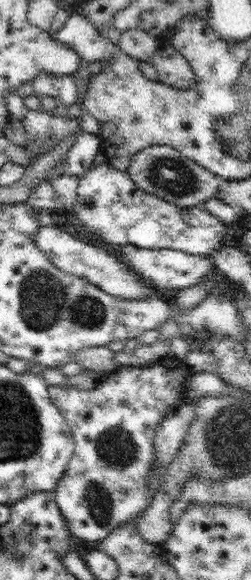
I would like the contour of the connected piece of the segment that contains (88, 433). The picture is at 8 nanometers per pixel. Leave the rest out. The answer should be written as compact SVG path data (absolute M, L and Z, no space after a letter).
M154 362L139 367L120 366L106 381L99 382L92 389L78 389L68 383L48 386L49 396L66 418L75 441L73 456L54 493L60 514L68 522L68 530L82 543L104 539L116 527L136 520L149 507L153 499L148 494L148 481L155 468L155 429L166 414L182 404L180 393L184 377L186 375L180 369L168 369Z

